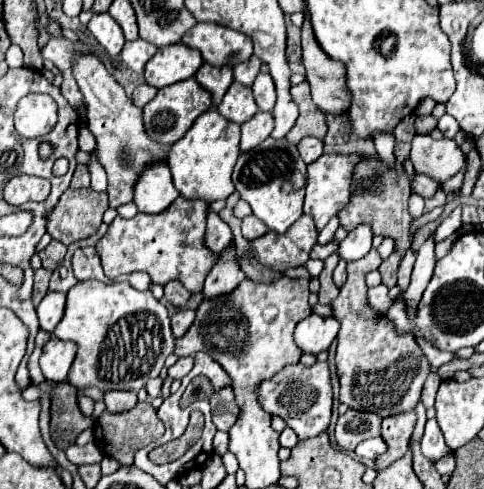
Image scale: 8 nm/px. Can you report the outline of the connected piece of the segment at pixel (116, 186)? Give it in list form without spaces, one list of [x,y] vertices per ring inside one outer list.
[[[75,53],[73,55],[73,77],[83,93],[87,105],[87,125],[97,139],[95,155],[103,163],[109,179],[107,195],[113,209],[133,199],[133,179],[137,179],[137,171],[151,163],[153,159],[165,159],[167,147],[153,143],[143,129],[143,111],[133,105],[133,101],[125,95],[125,89],[109,75],[105,65],[91,53]]]

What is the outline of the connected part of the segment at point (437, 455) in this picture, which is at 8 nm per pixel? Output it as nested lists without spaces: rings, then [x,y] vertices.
[[[429,419],[427,425],[425,425],[425,435],[421,439],[421,453],[431,461],[435,463],[437,459],[441,459],[445,453],[447,453],[447,445],[445,445],[445,439],[443,439],[443,431],[437,423],[437,419]]]

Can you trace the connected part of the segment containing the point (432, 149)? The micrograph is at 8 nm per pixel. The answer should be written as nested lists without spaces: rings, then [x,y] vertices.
[[[431,135],[413,137],[409,159],[417,173],[435,179],[439,185],[467,167],[467,155],[453,139],[437,141]]]

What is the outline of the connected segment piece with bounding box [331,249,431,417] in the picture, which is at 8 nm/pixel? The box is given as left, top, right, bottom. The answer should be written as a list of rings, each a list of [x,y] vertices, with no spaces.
[[[371,249],[363,259],[347,265],[347,283],[341,287],[339,297],[331,303],[335,319],[341,323],[337,335],[337,375],[341,383],[341,403],[351,409],[371,411],[379,417],[399,415],[413,411],[423,383],[431,373],[431,365],[423,355],[421,347],[411,335],[397,335],[387,319],[367,305],[367,285],[365,275],[381,265],[377,249]]]

